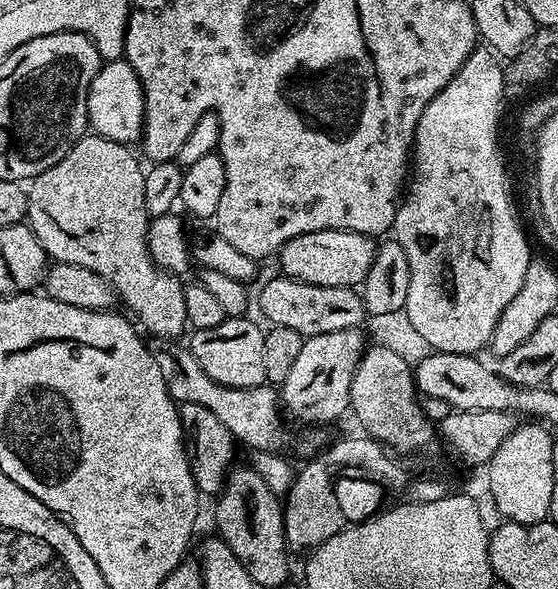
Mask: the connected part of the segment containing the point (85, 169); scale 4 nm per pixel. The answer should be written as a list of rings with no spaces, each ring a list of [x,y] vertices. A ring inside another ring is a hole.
[[[84,134],[71,147],[69,154],[57,162],[57,166],[45,170],[30,181],[26,189],[25,220],[52,261],[85,266],[85,270],[101,274],[101,278],[111,284],[118,299],[131,307],[130,315],[140,325],[143,323],[155,336],[179,336],[189,328],[185,310],[185,284],[179,281],[182,279],[178,275],[159,268],[151,257],[147,245],[149,217],[145,206],[145,168],[139,165],[140,157],[135,157],[131,152],[134,151],[126,144],[118,144],[104,136]]]

